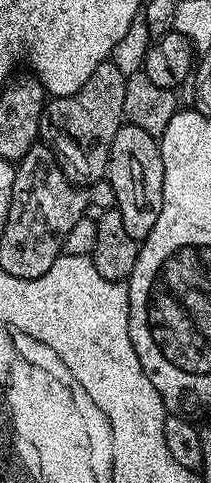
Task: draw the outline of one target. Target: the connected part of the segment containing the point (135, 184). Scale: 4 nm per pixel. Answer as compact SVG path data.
M124 123L117 129L112 146L108 149L106 180L112 189L115 208L120 210L122 225L130 238L142 243L157 221L154 211L148 213L148 176L155 174L160 160L157 138L150 136L142 127Z

